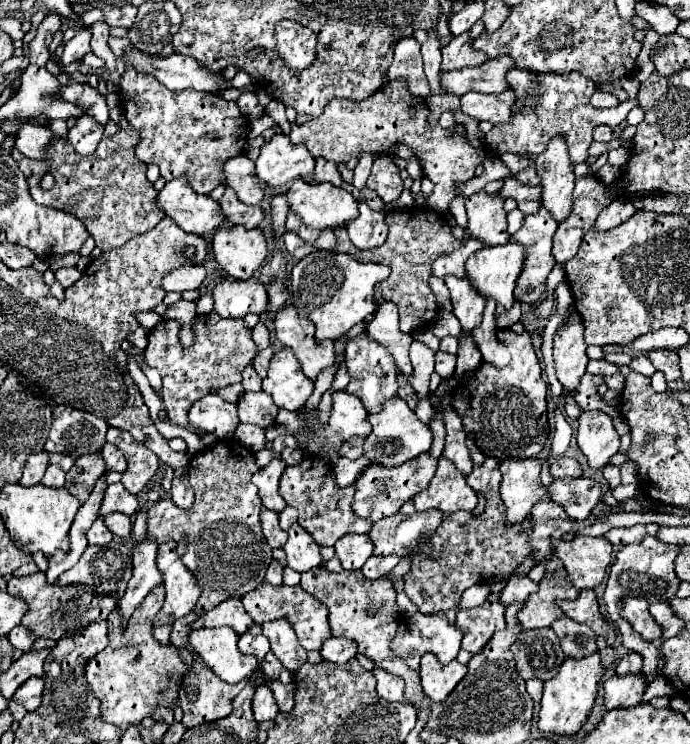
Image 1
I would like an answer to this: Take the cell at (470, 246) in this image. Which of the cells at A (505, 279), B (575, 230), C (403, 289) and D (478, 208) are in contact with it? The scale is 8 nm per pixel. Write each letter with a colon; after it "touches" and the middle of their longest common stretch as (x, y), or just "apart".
A: touches (467, 259)
B: apart
C: touches (443, 254)
D: touches (475, 239)

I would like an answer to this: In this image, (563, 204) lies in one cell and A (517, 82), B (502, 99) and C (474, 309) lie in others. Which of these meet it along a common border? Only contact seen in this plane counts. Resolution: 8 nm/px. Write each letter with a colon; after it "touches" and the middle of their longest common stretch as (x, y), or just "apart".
A: touches (566, 147)
B: apart
C: apart

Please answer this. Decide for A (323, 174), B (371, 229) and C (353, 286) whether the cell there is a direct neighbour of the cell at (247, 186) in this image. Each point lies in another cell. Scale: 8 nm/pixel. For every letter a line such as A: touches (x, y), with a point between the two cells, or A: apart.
A: apart
B: apart
C: apart

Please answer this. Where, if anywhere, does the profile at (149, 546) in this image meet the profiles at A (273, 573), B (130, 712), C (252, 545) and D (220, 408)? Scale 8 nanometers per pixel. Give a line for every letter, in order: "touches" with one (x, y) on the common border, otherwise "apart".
A: apart
B: touches (137, 606)
C: touches (153, 537)
D: apart

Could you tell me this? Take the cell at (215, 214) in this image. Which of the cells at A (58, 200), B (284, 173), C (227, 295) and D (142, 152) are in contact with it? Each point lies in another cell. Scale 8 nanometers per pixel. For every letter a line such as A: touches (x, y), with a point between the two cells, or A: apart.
A: touches (158, 205)
B: apart
C: apart
D: touches (189, 185)

